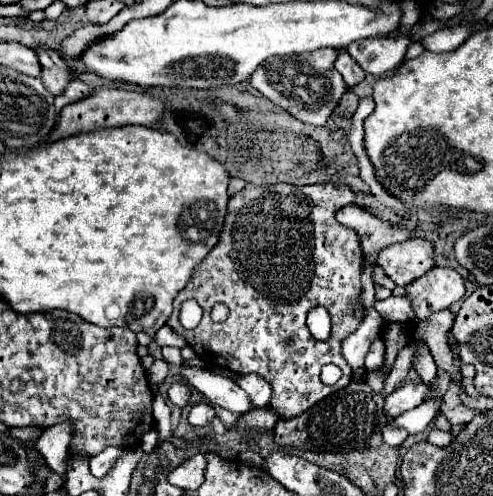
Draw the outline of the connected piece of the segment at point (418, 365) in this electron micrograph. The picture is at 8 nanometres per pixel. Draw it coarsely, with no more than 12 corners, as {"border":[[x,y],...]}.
{"border":[[419,350],[413,368],[425,384],[437,376],[435,360],[425,350]]}

